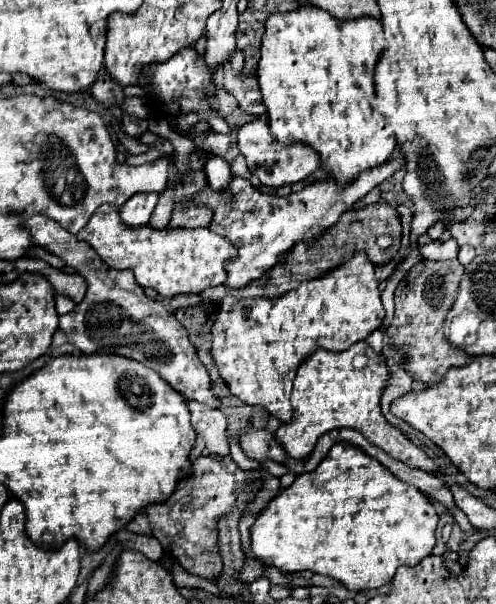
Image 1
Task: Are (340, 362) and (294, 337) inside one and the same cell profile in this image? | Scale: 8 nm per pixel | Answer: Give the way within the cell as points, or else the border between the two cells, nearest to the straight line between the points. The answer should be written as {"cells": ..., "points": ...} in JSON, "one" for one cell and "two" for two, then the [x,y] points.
{"cells":"two","points":[[291,398],[293,382],[298,369],[312,353],[315,353],[318,349],[341,353],[342,351],[347,351],[352,345],[364,342]]}

